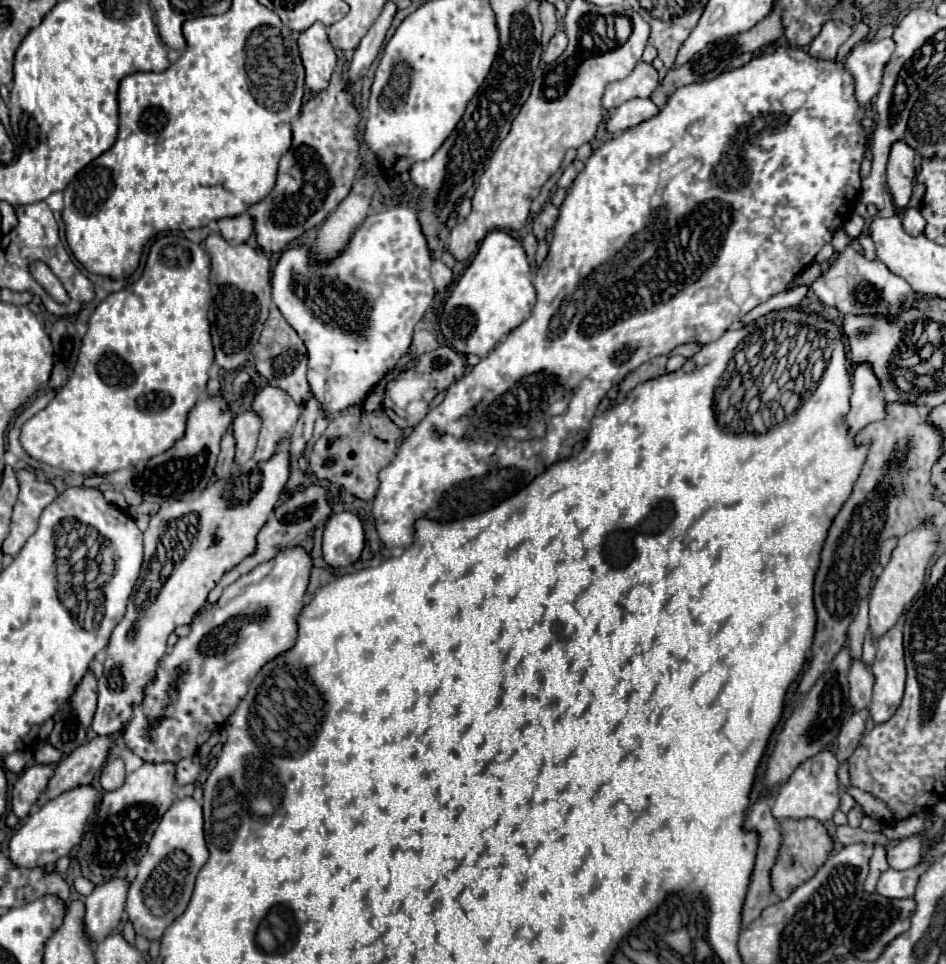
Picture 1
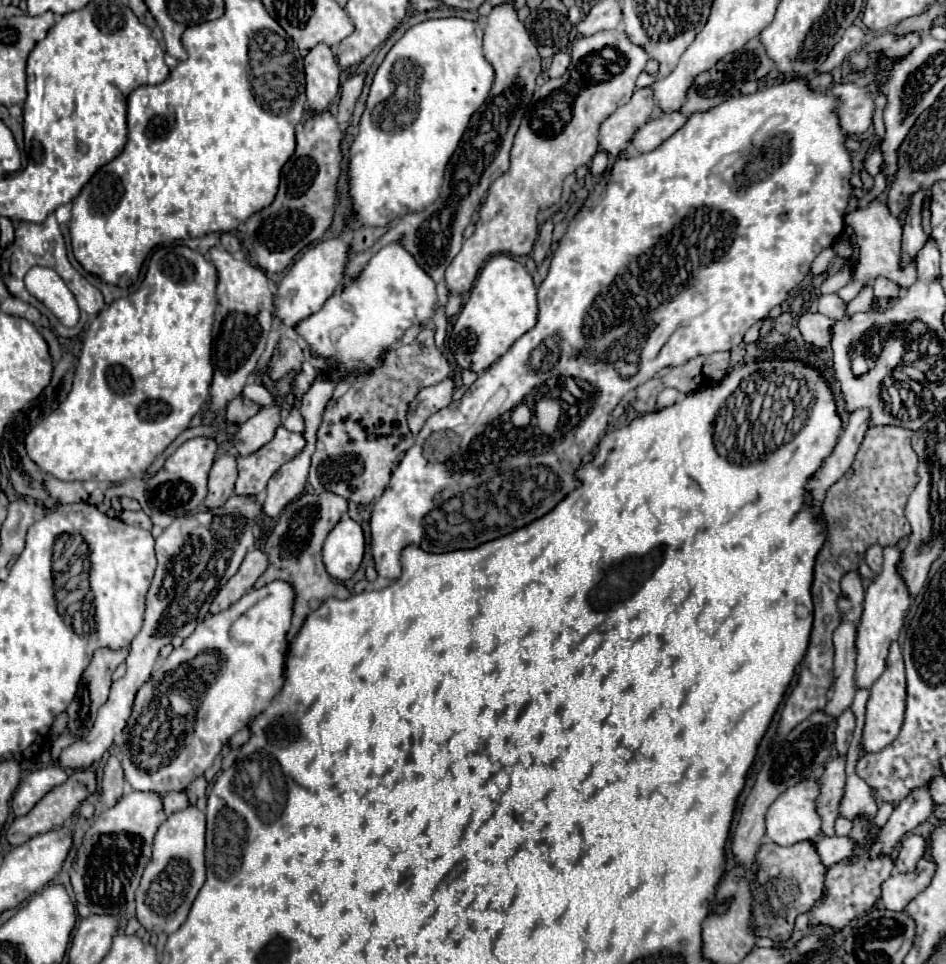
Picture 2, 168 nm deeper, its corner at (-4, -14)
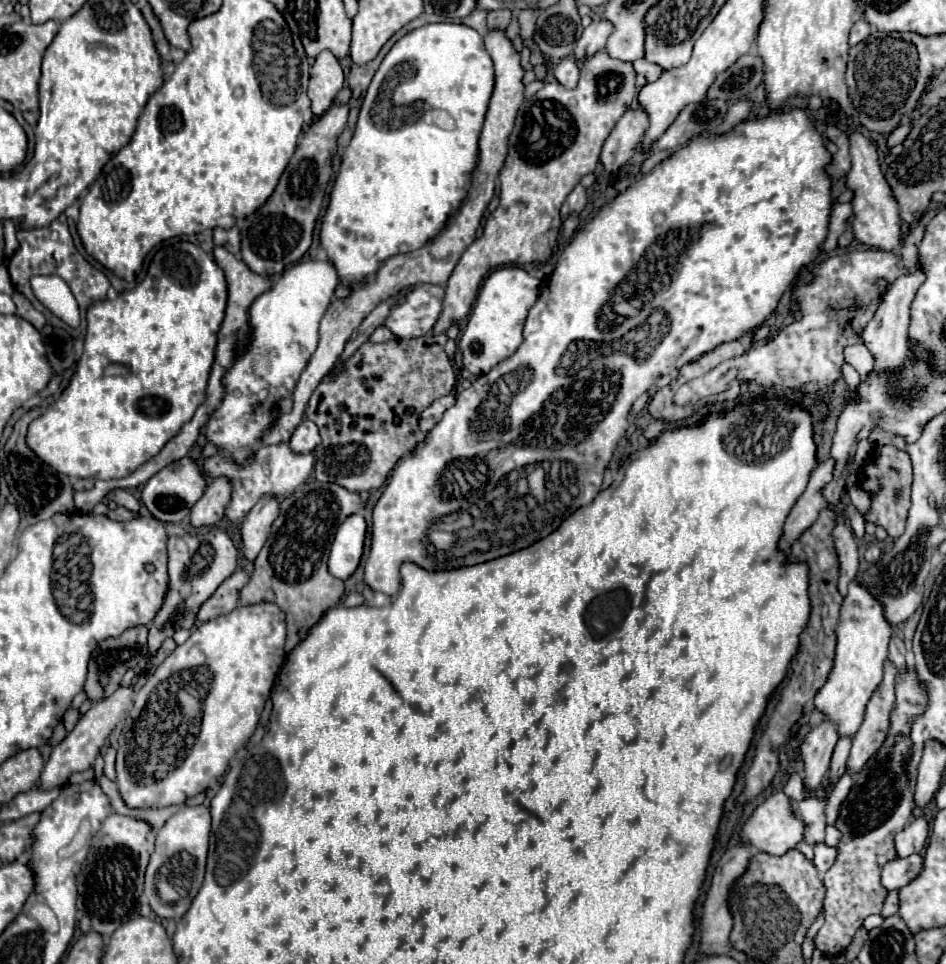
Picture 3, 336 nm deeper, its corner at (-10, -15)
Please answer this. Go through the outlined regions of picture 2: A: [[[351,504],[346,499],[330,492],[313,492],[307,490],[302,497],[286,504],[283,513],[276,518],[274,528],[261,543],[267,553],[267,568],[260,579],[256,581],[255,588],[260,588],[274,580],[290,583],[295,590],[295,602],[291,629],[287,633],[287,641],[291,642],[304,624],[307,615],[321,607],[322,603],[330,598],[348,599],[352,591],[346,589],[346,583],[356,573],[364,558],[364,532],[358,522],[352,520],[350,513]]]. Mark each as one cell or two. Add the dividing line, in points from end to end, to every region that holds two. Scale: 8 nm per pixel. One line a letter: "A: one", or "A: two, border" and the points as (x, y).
A: two, border (347, 513), (329, 531), (322, 546), (322, 562), (325, 569), (334, 578), (345, 583)

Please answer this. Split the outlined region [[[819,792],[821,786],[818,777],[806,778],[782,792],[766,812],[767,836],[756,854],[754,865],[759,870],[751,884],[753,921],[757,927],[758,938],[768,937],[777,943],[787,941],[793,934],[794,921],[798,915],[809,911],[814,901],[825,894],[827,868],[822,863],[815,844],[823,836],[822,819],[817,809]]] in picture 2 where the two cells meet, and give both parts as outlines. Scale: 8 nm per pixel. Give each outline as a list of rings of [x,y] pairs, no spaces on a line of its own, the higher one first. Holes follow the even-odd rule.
[[[816,776],[799,781],[782,792],[766,812],[766,839],[778,846],[790,846],[806,840],[817,842],[823,836],[822,819],[817,809],[819,792],[821,786]]]
[[[769,839],[763,841],[755,858],[759,868],[751,884],[753,894],[753,921],[758,938],[768,937],[777,943],[790,939],[794,921],[798,915],[812,908],[819,897],[825,894],[827,868],[820,859],[816,844],[806,840],[790,846],[778,846]]]

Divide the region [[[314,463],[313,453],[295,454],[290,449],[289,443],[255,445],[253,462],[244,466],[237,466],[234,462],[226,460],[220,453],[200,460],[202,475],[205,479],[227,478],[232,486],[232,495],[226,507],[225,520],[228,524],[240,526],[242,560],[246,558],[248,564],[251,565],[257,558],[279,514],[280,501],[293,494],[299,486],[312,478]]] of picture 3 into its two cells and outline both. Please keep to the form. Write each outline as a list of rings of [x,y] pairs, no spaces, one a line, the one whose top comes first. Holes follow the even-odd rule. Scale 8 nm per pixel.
[[[289,443],[276,445],[255,445],[253,462],[249,465],[237,466],[234,462],[226,460],[220,453],[211,458],[200,460],[202,475],[207,480],[227,478],[232,486],[232,495],[225,511],[225,520],[228,524],[238,526],[246,519],[252,507],[265,495],[273,496],[275,500],[284,500],[293,494],[299,486],[312,478],[315,458],[313,453],[295,454],[290,449]]]
[[[265,495],[252,507],[246,519],[241,523],[240,556],[242,560],[246,558],[248,564],[253,563],[260,549],[264,547],[272,524],[279,514],[279,505],[279,500]]]

